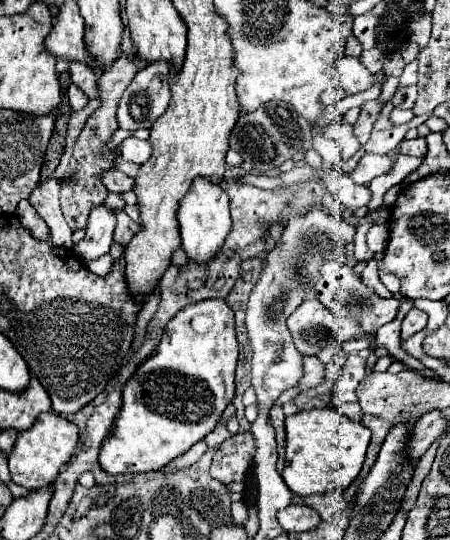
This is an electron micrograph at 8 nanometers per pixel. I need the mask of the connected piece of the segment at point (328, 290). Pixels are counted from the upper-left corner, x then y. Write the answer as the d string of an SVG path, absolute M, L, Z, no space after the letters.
M324 262L322 268L320 268L320 278L314 286L314 292L316 292L316 298L328 308L332 310L336 316L358 316L360 322L362 322L362 328L364 332L372 332L372 330L378 330L380 326L392 322L398 314L398 306L400 302L396 298L390 298L390 300L384 300L380 298L372 288L364 286L352 272L350 266L346 264L340 264L340 262Z

